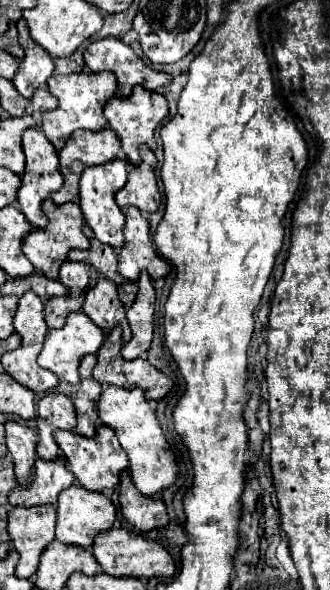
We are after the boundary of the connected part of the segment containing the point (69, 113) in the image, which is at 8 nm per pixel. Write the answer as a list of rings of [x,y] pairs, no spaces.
[[[104,71],[104,73],[72,73],[72,75],[52,75],[48,79],[48,89],[50,93],[60,101],[58,109],[48,111],[40,117],[40,129],[48,137],[48,141],[60,151],[64,143],[72,137],[76,129],[90,129],[90,131],[102,131],[108,127],[104,119],[104,105],[108,99],[118,97],[118,87],[116,87],[116,75]]]

